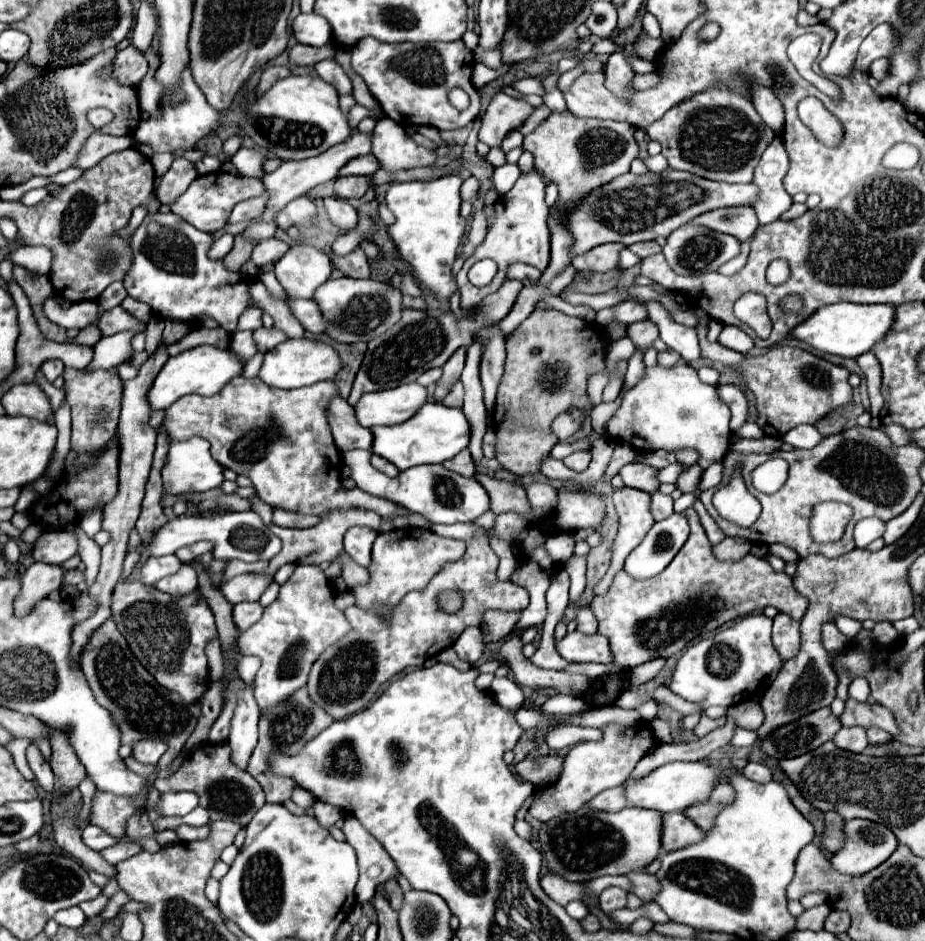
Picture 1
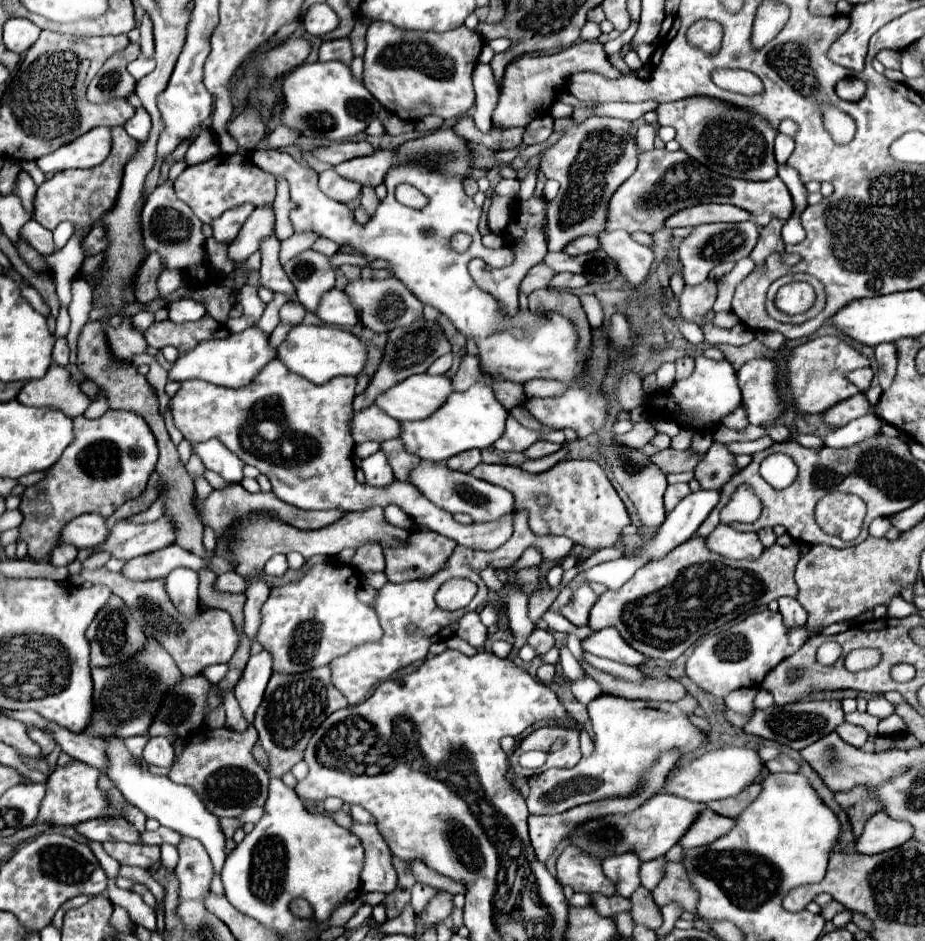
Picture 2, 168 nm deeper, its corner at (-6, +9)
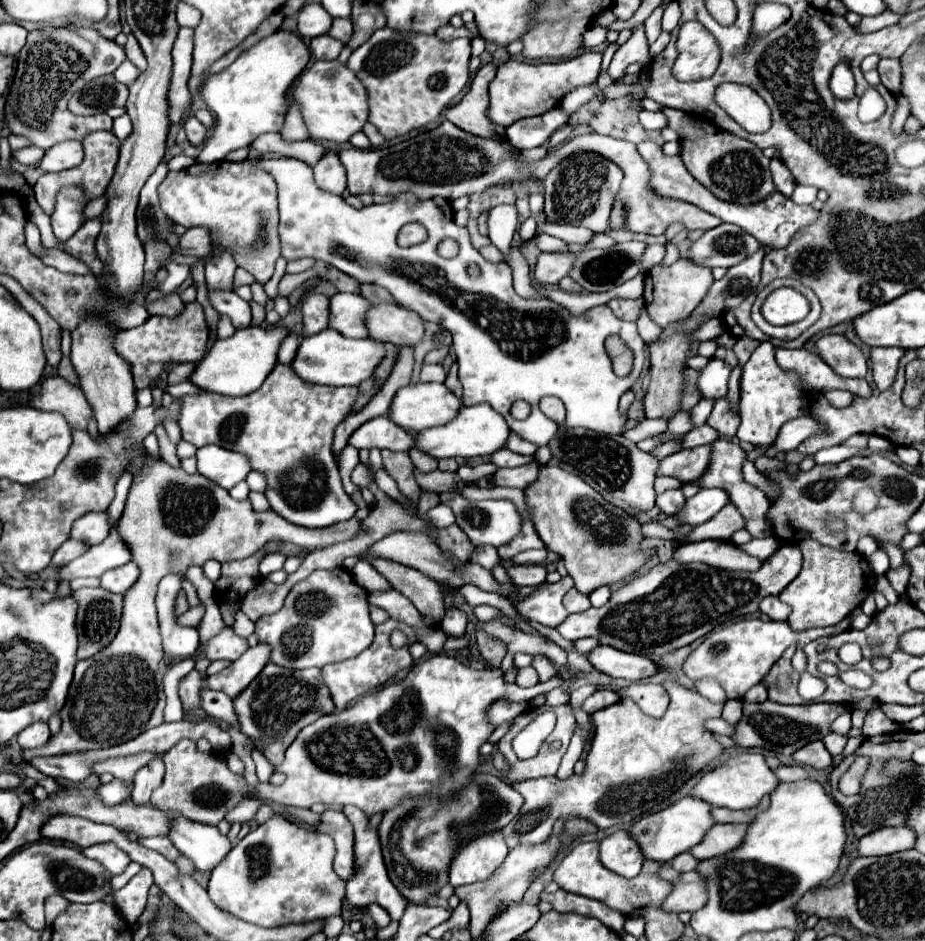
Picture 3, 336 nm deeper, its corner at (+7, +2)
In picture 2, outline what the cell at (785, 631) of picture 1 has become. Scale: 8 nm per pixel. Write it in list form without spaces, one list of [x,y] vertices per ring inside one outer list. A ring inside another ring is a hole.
[[[779,598],[779,612],[783,614],[783,620],[787,626],[805,626],[807,622],[807,610],[795,600],[795,598]]]

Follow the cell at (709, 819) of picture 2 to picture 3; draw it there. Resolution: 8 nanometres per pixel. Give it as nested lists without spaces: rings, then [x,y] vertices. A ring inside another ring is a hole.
[[[744,823],[714,825],[714,827],[710,827],[710,831],[702,839],[702,843],[698,843],[698,847],[692,847],[692,851],[688,851],[688,853],[692,857],[696,857],[698,861],[710,859],[710,857],[716,857],[716,855],[722,855],[722,853],[728,853],[728,851],[736,849],[742,843],[744,831],[746,831]]]

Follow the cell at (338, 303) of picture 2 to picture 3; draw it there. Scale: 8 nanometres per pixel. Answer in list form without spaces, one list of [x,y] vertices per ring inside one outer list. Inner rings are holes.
[[[336,293],[330,299],[330,329],[336,329],[344,337],[368,337],[364,323],[364,313],[368,311],[368,307],[370,303],[362,295]]]

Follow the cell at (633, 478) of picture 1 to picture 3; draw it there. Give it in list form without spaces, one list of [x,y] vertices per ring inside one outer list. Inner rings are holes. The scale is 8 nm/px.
[[[702,445],[702,447],[694,447],[694,449],[682,449],[678,453],[672,453],[664,459],[660,459],[658,471],[656,475],[662,477],[676,477],[682,483],[688,483],[692,479],[698,479],[706,467],[708,467],[708,459],[710,459],[710,447]]]

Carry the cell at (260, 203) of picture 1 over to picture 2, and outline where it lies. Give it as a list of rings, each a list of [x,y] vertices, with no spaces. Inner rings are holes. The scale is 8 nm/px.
[[[243,204],[243,206],[237,206],[237,208],[233,208],[233,210],[223,212],[219,218],[215,218],[215,220],[211,222],[213,238],[215,238],[217,242],[221,242],[221,244],[233,242],[251,212],[253,212],[253,206],[251,206],[251,204]]]

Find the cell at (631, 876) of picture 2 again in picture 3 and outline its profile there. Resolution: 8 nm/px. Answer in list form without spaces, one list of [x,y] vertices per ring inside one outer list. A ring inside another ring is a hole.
[[[616,831],[600,843],[600,863],[616,875],[624,875],[626,879],[636,877],[642,861],[636,841],[626,831]]]

